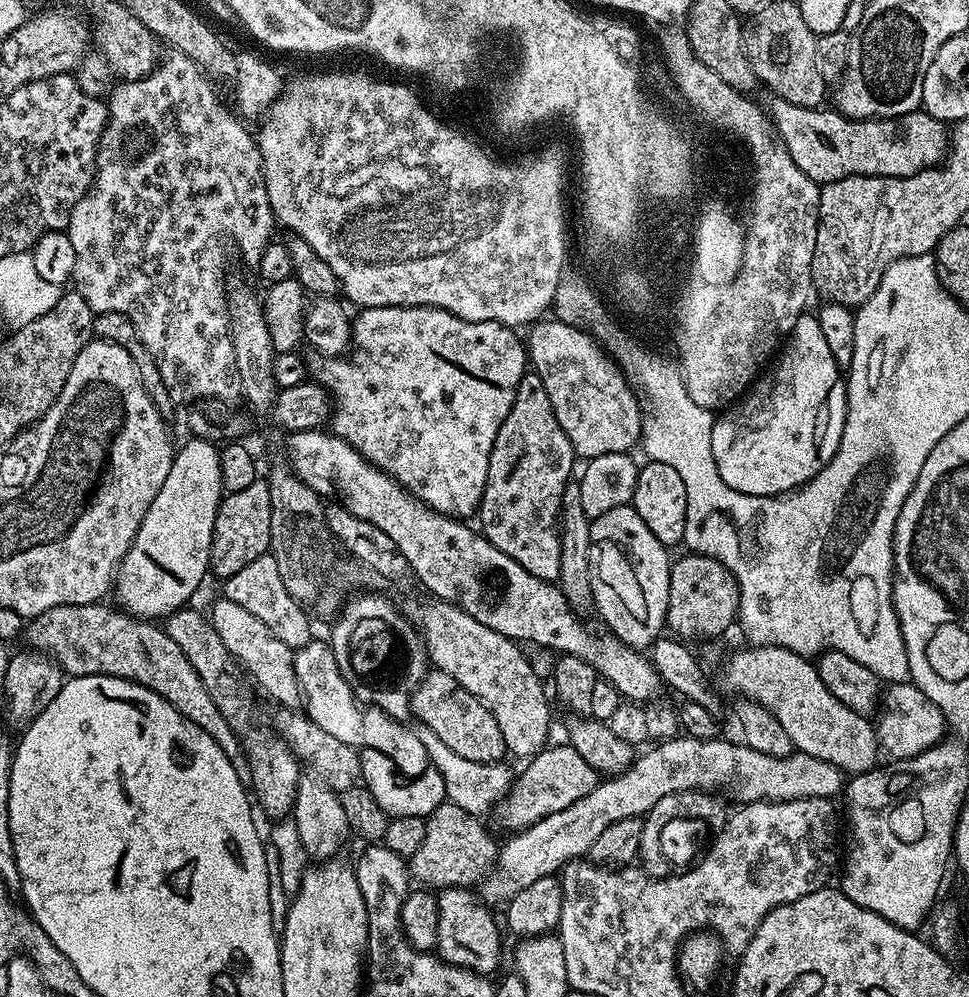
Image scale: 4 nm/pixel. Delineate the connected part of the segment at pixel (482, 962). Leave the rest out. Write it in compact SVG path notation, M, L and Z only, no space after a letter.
M441 888L436 892L438 902L438 936L435 951L447 964L468 968L481 976L491 977L500 964L500 928L492 917L493 909L472 888Z

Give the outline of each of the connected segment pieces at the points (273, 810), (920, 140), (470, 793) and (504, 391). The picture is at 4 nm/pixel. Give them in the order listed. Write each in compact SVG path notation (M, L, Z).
M192 606L179 608L167 617L166 629L170 638L182 648L191 666L194 666L199 677L202 678L203 685L210 692L210 697L221 710L226 722L230 724L233 734L239 737L240 747L243 748L245 758L248 760L250 792L259 811L261 808L266 815L272 816L271 818L287 817L298 794L302 764L290 750L290 746L280 737L270 716L256 705L252 694L253 685L243 675L236 676L238 664L232 659L226 646L222 646L222 638L218 638L205 613L203 616L202 613L195 612Z
M772 98L769 104L766 104L766 112L770 117L770 123L774 129L775 135L778 137L779 143L783 144L784 149L790 154L790 158L794 158L794 166L798 166L798 170L802 170L802 174L806 174L812 181L821 186L840 180L843 176L913 176L927 168L935 168L945 159L946 153L950 147L950 132L946 127L945 121L936 120L929 112L917 110L915 112L907 112L901 116L891 116L885 120L850 120L847 116L840 115L835 110L824 112L820 108L803 108L802 106L794 106L790 102L779 98Z
M420 730L416 740L428 755L427 763L435 768L438 774L442 774L447 803L462 806L462 810L466 810L471 816L487 817L487 812L489 815L499 804L500 799L512 788L514 772L507 768L507 763L470 762L470 758L454 754L454 750L450 750L450 746L446 746L446 742L438 738L438 734L430 731Z
M419 304L410 306L378 306L377 308L360 308L355 313L352 322L352 344L350 357L344 356L322 356L312 354L307 357L308 376L315 383L321 384L328 392L332 401L330 413L330 428L335 436L342 438L362 458L366 458L369 464L382 470L390 478L397 480L415 500L420 500L427 508L435 512L441 512L443 516L453 518L468 518L477 511L480 499L486 486L486 474L490 470L490 450L494 450L494 438L498 438L498 430L502 422L506 422L506 414L510 414L510 406L514 406L514 394L518 390L518 382L524 376L529 367L526 344L518 337L517 329L507 328L498 322L474 322L463 320L452 312L441 308L426 308Z

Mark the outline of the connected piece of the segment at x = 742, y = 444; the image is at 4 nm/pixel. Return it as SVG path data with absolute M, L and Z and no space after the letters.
M805 314L798 318L798 322L794 322L794 326L783 341L775 360L771 367L767 369L767 372L769 371L768 376L761 375L743 396L739 397L727 410L721 411L712 422L710 446L714 454L714 462L716 463L718 474L722 478L722 482L726 482L726 486L730 486L742 494L780 496L784 492L791 492L793 488L801 488L807 480L817 476L827 466L830 458L834 458L834 454L840 445L842 430L846 422L846 414L848 413L848 385L845 377L842 375L841 364L834 358L834 354L830 354L830 346L826 342L826 338L822 335L822 326L818 326L815 315Z

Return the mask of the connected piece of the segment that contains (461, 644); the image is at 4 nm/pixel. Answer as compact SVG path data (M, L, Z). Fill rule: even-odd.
M433 599L432 604L412 600L403 605L402 611L421 638L428 651L428 659L439 671L450 674L458 686L470 690L494 714L498 730L502 730L504 747L509 753L523 758L531 758L549 743L548 740L548 700L544 697L541 673L537 672L533 661L524 657L517 641L482 626L478 618L470 618L456 604Z

